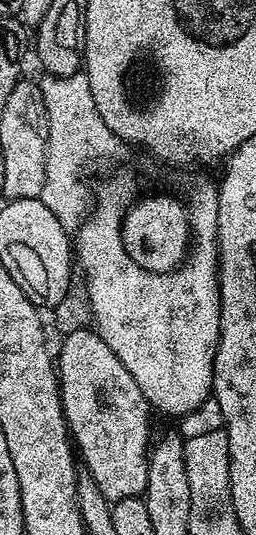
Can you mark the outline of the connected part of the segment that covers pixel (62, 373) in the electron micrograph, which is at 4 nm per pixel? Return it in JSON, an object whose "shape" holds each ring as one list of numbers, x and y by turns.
{"shape":[[83,327,77,331,67,332,60,343,58,351,58,378,60,381,60,400,64,406,64,420,68,423,68,434,82,458,83,466,94,473,94,481,98,481,98,489,113,501,117,499,135,499,143,496,146,489,146,475,150,458,150,435,152,419,148,416,150,404,142,397,142,389,138,389,134,377,114,352,110,345,102,341,102,337,94,329]]}

